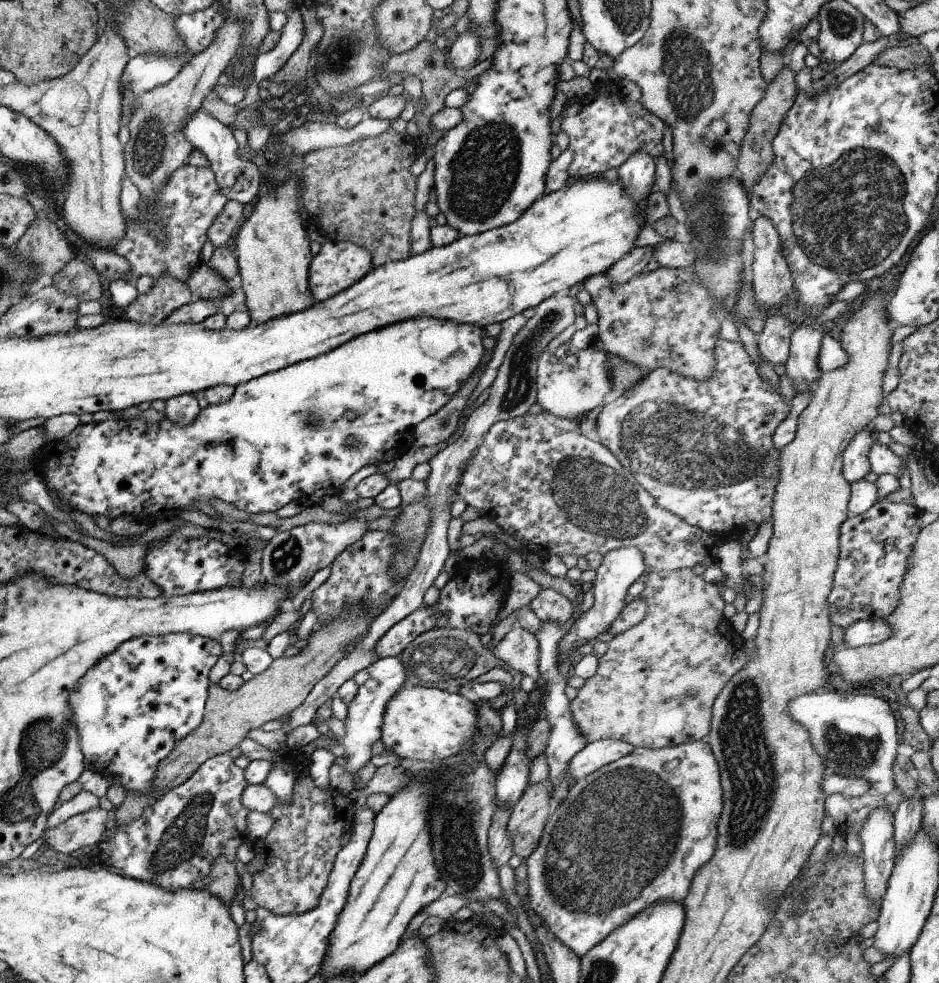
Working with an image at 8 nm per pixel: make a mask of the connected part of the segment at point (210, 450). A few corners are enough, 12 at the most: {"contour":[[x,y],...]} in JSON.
{"contour":[[431,316],[234,386],[77,425],[50,500],[146,527],[338,495],[480,364]]}

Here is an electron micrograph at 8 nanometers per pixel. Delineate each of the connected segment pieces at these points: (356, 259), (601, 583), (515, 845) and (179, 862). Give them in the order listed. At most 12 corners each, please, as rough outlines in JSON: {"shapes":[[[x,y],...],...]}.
{"shapes":[[[320,244],[309,263],[309,292],[323,302],[371,268],[365,248]],[[637,547],[602,555],[593,604],[563,632],[557,664],[603,632],[647,572]],[[546,781],[529,784],[507,821],[520,859],[536,847],[552,809]],[[227,753],[116,826],[101,863],[205,889],[247,839]]]}

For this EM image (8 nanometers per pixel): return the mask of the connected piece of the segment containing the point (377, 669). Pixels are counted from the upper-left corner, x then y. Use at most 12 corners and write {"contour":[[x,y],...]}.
{"contour":[[399,655],[358,670],[341,738],[344,769],[357,772],[380,740],[383,710],[406,685]]}

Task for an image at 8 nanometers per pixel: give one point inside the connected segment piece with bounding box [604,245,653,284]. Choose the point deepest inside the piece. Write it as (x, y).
(633, 263)

